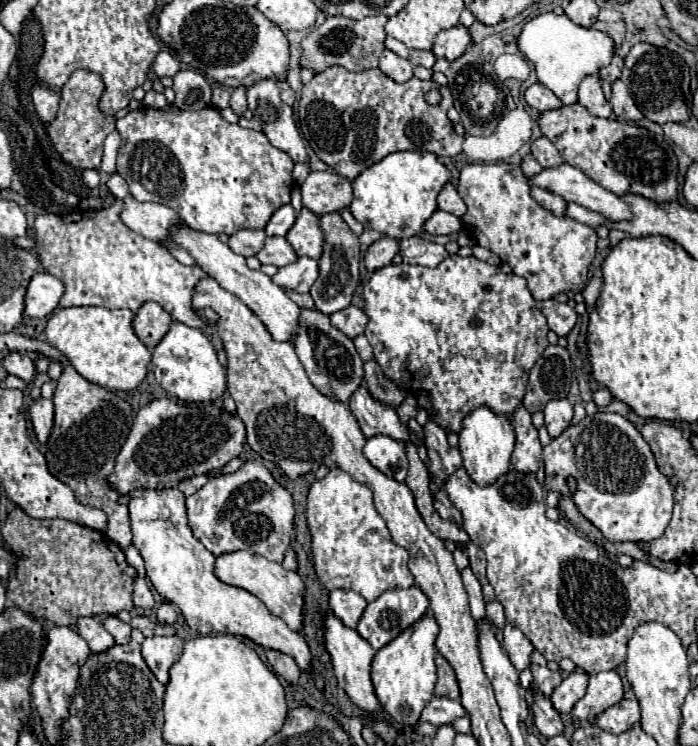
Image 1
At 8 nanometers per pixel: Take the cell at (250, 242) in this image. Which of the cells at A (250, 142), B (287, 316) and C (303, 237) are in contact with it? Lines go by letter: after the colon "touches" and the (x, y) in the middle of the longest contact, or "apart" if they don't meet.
A: touches (245, 228)
B: touches (234, 251)
C: apart

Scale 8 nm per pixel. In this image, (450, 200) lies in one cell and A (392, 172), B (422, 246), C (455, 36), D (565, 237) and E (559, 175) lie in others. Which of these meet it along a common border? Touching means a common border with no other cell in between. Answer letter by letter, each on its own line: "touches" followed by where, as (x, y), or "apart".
A: touches (440, 191)
B: apart
C: apart
D: touches (461, 198)
E: apart

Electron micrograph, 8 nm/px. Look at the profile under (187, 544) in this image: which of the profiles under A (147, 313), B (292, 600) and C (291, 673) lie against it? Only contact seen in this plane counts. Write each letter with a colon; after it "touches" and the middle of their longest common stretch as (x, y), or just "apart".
A: apart
B: touches (254, 595)
C: touches (288, 655)

